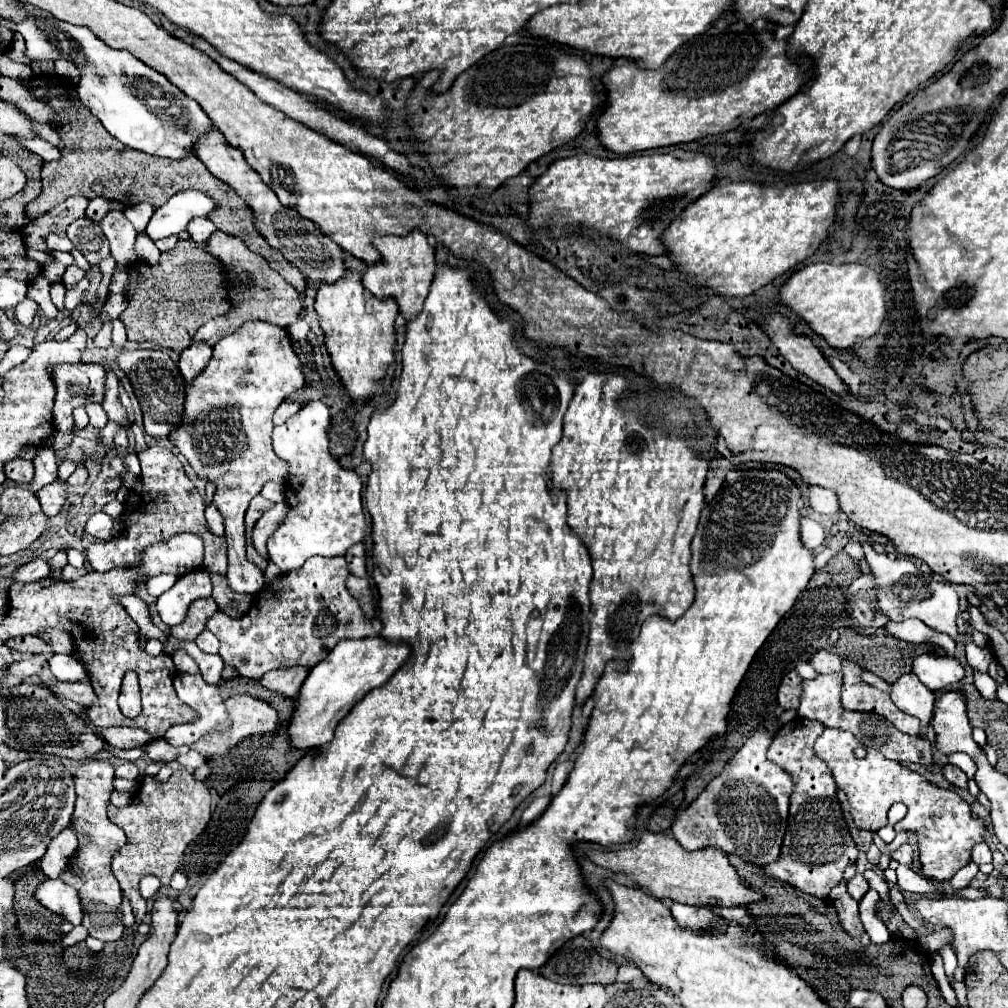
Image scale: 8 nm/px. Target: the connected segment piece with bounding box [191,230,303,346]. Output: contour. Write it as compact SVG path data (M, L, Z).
M219 232L213 234L213 238L209 238L209 242L205 244L205 248L219 258L227 270L233 270L233 274L229 274L229 292L231 292L231 310L229 314L217 316L213 320L209 320L207 324L203 324L197 334L191 338L191 342L207 342L209 346L215 346L215 342L219 342L223 336L233 334L235 330L239 330L245 322L249 320L263 320L263 322L271 322L279 328L289 328L295 320L301 318L301 298L299 292L281 278L281 274L277 270L273 270L269 266L269 262L251 252L249 246L245 242L241 242L241 238Z

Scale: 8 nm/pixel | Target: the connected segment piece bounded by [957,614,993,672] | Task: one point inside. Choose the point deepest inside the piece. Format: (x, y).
(979, 658)

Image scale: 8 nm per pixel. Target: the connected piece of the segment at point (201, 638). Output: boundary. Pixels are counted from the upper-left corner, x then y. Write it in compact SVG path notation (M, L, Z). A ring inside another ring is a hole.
M203 630L199 636L197 636L197 646L203 650L203 652L209 652L209 654L217 654L219 652L219 640L213 632L209 630Z

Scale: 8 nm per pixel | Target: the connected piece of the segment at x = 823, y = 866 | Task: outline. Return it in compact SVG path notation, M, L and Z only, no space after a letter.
M795 718L793 722L787 722L779 728L767 750L767 758L771 762L785 768L787 772L793 772L795 790L791 794L791 806L809 806L809 814L807 808L801 810L801 814L791 814L791 818L803 818L803 824L807 824L807 834L801 836L797 842L783 844L777 862L763 866L763 870L771 878L787 882L795 890L801 890L815 898L827 898L829 890L841 882L843 870L857 862L857 848L843 822L841 806L835 796L837 784L833 784L833 776L829 774L825 762L821 762L813 754L813 742L824 729L825 727L817 721Z

